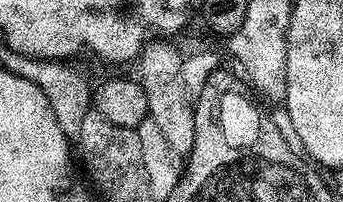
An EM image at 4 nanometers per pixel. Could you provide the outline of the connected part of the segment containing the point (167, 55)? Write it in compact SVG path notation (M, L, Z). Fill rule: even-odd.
M156 42L143 51L140 57L142 76L140 83L148 98L149 119L160 126L168 146L175 157L189 157L196 138L196 122L194 121L195 97L188 90L182 77L183 57L178 56L170 42Z

